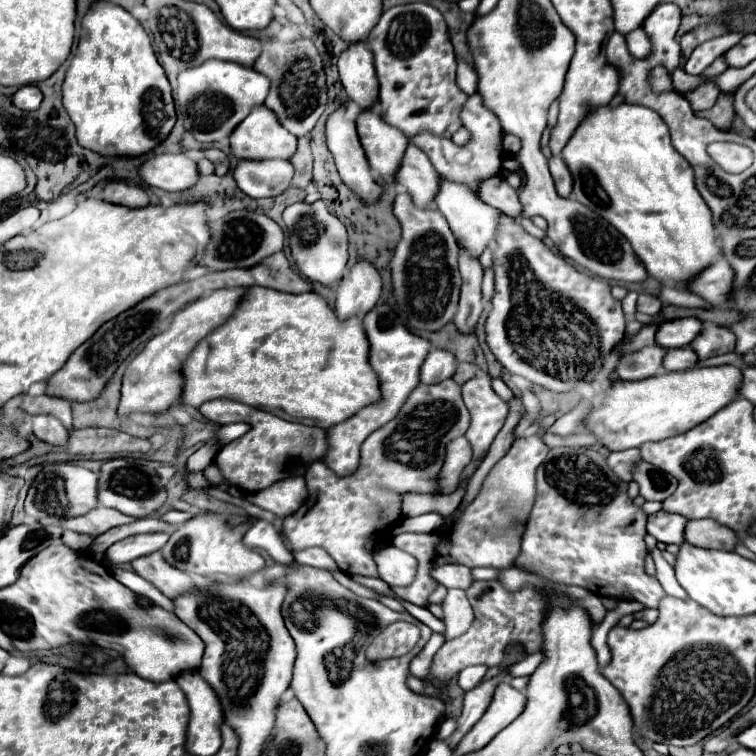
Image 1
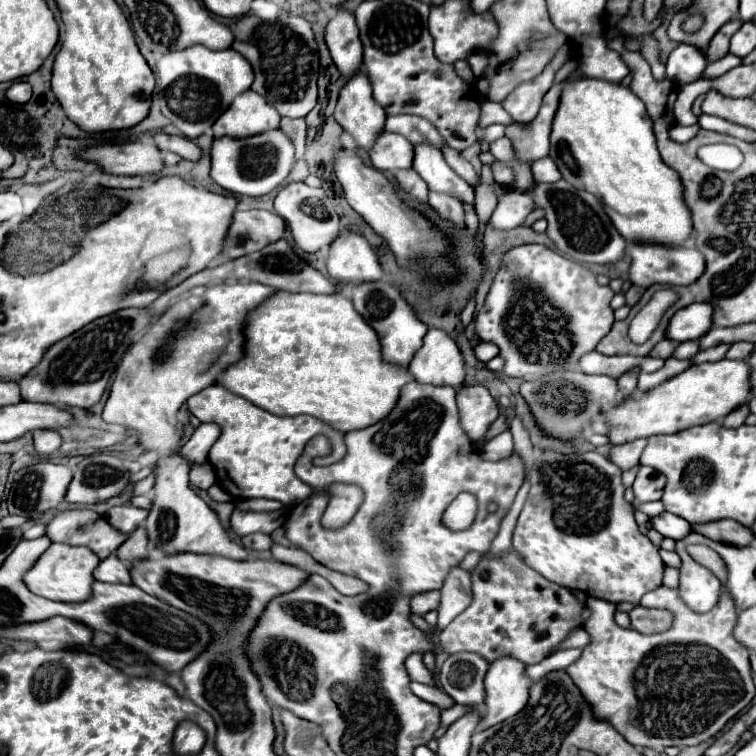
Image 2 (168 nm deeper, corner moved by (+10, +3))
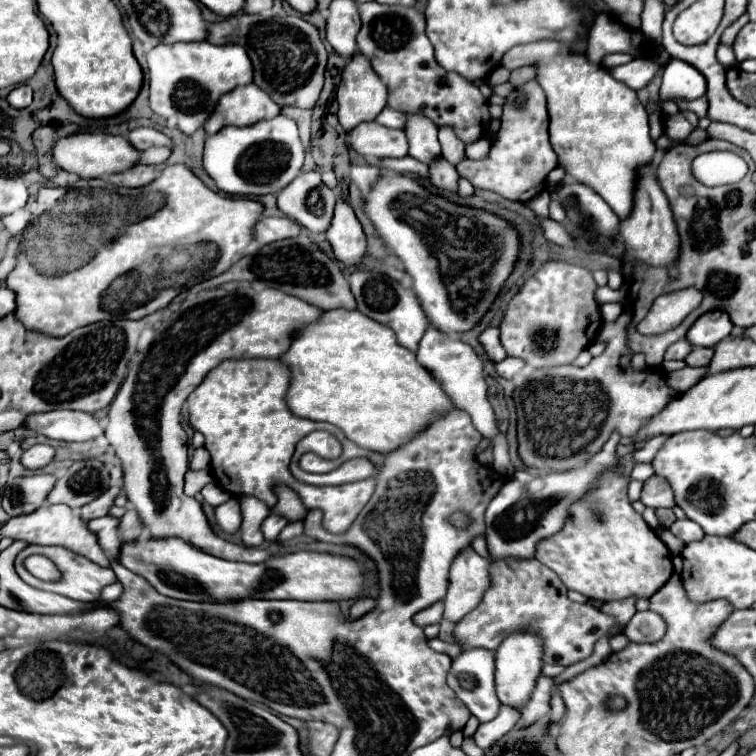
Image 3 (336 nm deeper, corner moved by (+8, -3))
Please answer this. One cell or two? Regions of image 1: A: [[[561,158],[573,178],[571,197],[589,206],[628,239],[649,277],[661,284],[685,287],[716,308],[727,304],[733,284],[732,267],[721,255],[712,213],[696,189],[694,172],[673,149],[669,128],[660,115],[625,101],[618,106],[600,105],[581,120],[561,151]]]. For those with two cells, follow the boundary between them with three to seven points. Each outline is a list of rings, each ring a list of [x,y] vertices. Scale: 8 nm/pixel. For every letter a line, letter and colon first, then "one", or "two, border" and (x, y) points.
A: two, border (721, 255), (699, 270), (685, 286)

